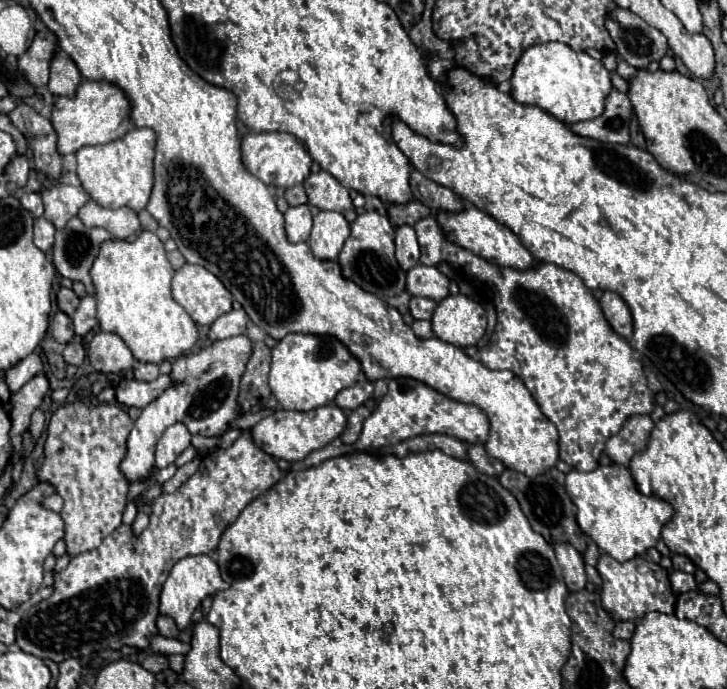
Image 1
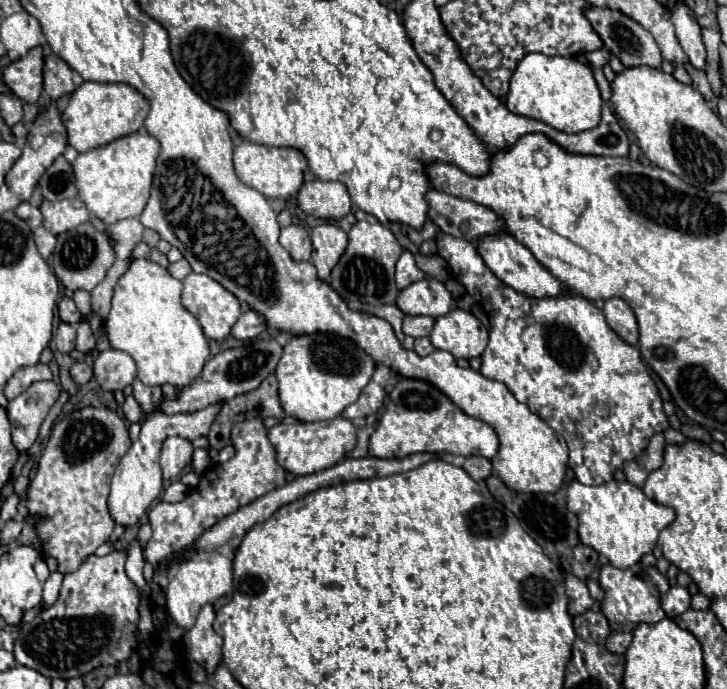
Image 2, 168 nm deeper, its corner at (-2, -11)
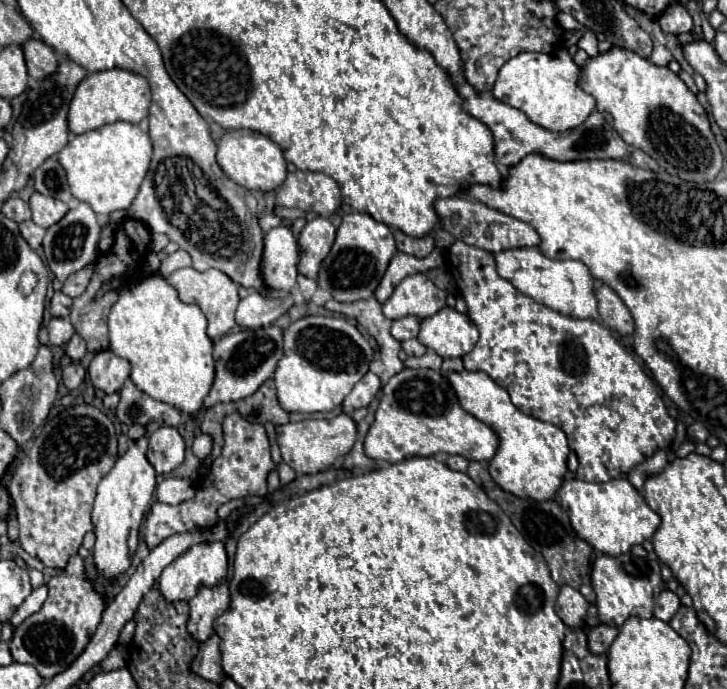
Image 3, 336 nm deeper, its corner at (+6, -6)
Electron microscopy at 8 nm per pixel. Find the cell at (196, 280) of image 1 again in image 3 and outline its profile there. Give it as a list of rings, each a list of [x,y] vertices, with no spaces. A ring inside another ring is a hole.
[[[186,267],[186,269],[178,269],[174,273],[170,273],[166,277],[166,281],[178,291],[178,297],[182,303],[194,303],[198,305],[204,315],[208,317],[208,335],[212,339],[216,337],[222,337],[226,335],[230,329],[236,327],[236,321],[234,321],[234,311],[240,303],[240,297],[238,297],[238,285],[228,279],[228,275],[224,275],[222,271],[216,271],[216,269],[208,269],[204,273],[192,269],[192,267]]]

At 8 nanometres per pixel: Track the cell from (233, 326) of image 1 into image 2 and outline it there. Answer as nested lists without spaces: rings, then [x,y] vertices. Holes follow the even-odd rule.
[[[252,310],[244,312],[238,322],[232,326],[232,336],[236,340],[250,340],[250,338],[256,338],[258,334],[262,334],[266,330],[266,324],[264,324],[264,318]]]

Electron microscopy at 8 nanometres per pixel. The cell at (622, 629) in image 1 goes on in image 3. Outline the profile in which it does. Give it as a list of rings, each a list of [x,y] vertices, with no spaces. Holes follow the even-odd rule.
[[[596,625],[596,627],[588,629],[586,635],[588,635],[588,649],[594,655],[602,655],[602,653],[606,653],[610,649],[612,641],[618,635],[618,629],[610,627],[610,625]]]

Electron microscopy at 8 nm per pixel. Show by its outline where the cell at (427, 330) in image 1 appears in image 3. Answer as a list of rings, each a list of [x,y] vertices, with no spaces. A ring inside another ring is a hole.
[[[408,339],[408,341],[404,341],[402,343],[402,349],[404,349],[404,353],[410,357],[410,355],[414,355],[414,357],[422,357],[424,353],[426,353],[426,347],[418,341],[418,339]]]

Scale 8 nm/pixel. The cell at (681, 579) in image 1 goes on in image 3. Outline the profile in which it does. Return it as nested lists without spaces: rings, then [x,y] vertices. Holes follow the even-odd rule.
[[[662,591],[656,599],[656,607],[654,607],[654,617],[660,621],[670,621],[672,615],[678,611],[680,607],[680,599],[672,593],[672,591]]]

